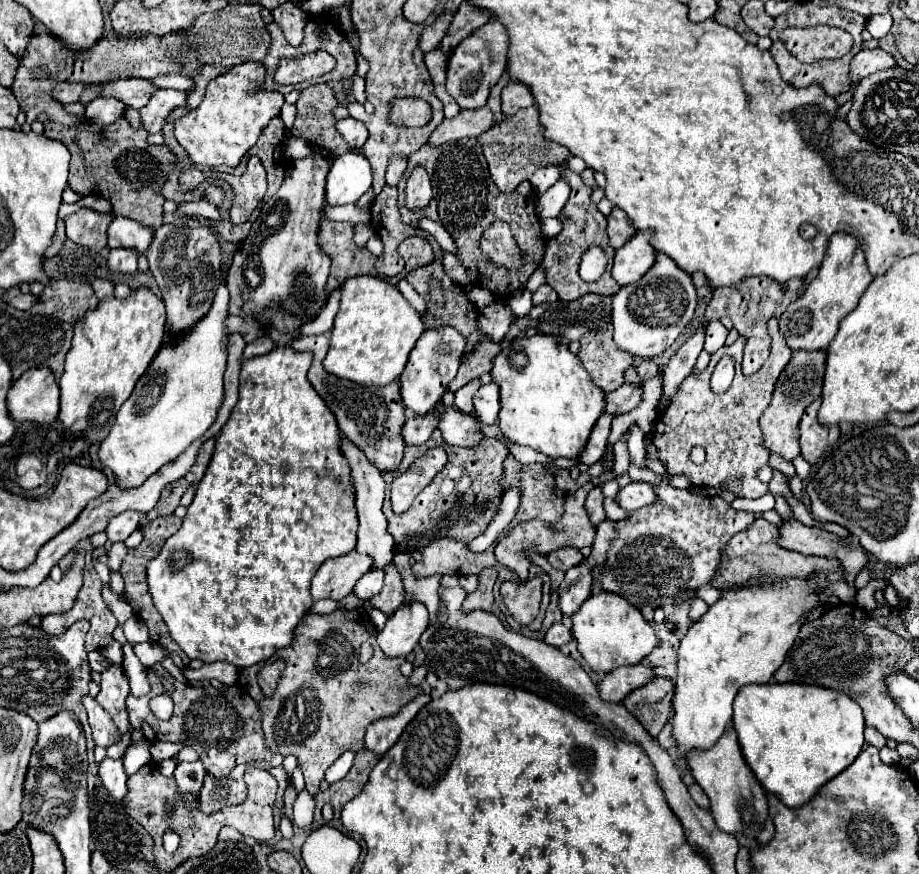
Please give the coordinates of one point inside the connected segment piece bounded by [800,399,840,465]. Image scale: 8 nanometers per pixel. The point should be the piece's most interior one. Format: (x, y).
(814, 438)

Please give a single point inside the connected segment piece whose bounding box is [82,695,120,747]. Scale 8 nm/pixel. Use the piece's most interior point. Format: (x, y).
(104, 733)

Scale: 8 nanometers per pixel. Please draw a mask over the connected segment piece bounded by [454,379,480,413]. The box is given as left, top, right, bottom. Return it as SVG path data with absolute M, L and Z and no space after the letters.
M474 379L474 381L470 381L468 385L464 385L462 389L458 389L456 393L454 393L454 407L458 409L458 411L464 411L464 413L472 413L472 397L474 397L474 393L476 393L476 389L480 387L480 383Z

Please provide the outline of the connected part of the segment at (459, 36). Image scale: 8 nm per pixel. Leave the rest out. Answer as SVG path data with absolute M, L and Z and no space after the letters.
M464 1L458 11L452 17L452 23L448 27L446 37L440 41L438 49L444 53L444 57L448 57L462 39L466 39L468 35L472 35L478 27L488 23L488 15L484 11L478 11L474 5L470 5L468 1Z

